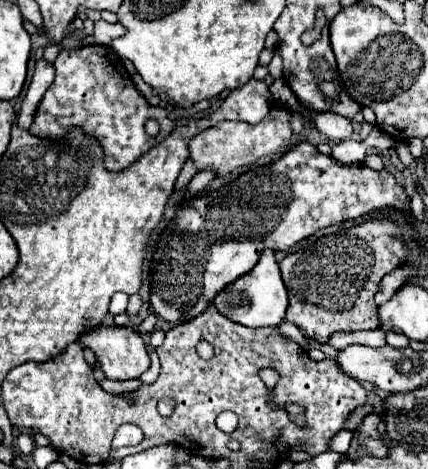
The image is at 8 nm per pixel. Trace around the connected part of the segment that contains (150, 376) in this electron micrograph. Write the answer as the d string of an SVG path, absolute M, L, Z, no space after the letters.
M147 345L147 353L151 357L151 367L139 377L141 383L153 383L157 379L157 375L159 375L159 359L157 359L157 353L155 353L155 349L151 345Z

